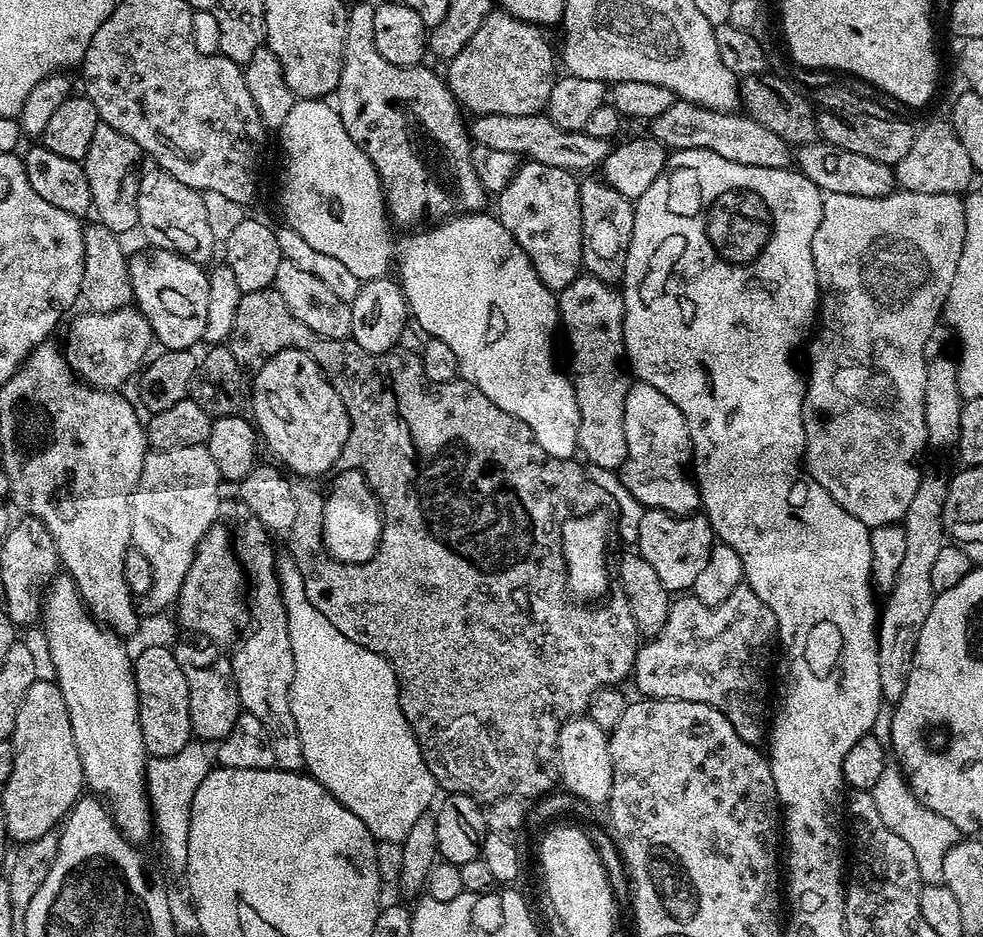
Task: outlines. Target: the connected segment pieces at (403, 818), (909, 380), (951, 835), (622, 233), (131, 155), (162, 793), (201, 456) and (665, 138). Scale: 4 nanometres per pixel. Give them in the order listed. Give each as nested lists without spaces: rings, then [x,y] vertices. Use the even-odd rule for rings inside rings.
[[[291,558],[281,559],[278,571],[294,654],[290,710],[298,726],[307,775],[338,798],[346,810],[358,814],[377,841],[403,842],[410,826],[433,807],[438,785],[402,714],[396,669],[384,656],[350,642],[314,610],[304,593],[302,574]]]
[[[893,190],[888,196],[882,198],[858,198],[854,194],[834,194],[827,193],[824,197],[824,205],[822,206],[822,222],[818,222],[818,230],[814,234],[814,242],[812,243],[812,253],[814,254],[814,270],[816,271],[816,282],[820,285],[820,303],[818,305],[818,331],[815,333],[816,341],[812,345],[809,343],[808,348],[808,376],[806,372],[806,383],[804,384],[804,459],[807,475],[814,482],[818,482],[818,486],[822,486],[822,490],[826,490],[826,494],[830,494],[830,498],[834,498],[834,502],[838,502],[838,506],[842,506],[842,510],[846,510],[850,514],[854,514],[854,518],[858,518],[858,522],[862,522],[868,529],[874,529],[878,526],[886,524],[900,524],[903,521],[906,510],[910,510],[910,502],[914,499],[914,494],[918,490],[918,482],[920,481],[921,469],[915,468],[912,463],[916,460],[916,455],[928,444],[928,435],[926,434],[926,410],[924,409],[924,399],[926,398],[926,342],[930,338],[930,334],[941,323],[944,303],[950,294],[950,286],[954,282],[954,274],[958,270],[958,258],[962,258],[962,246],[966,242],[966,214],[964,213],[964,200],[957,193],[947,192],[946,194],[918,194],[917,192],[905,192],[903,190]]]
[[[894,762],[885,763],[881,777],[870,791],[878,806],[878,814],[882,814],[882,822],[886,822],[886,826],[890,826],[890,830],[894,830],[898,838],[903,838],[906,846],[910,846],[914,853],[921,881],[924,884],[941,883],[944,879],[942,862],[951,848],[962,839],[962,833],[954,826],[954,822],[949,822],[947,818],[942,818],[942,814],[934,814],[934,810],[927,808],[912,793],[907,777]]]
[[[602,178],[579,181],[580,213],[582,214],[582,268],[587,275],[616,286],[624,279],[630,238],[634,234],[633,201],[628,200],[614,186]]]
[[[103,122],[98,126],[98,130],[94,130],[94,138],[90,138],[90,150],[86,150],[82,163],[86,182],[90,182],[95,219],[107,226],[111,232],[125,234],[124,232],[139,225],[136,199],[142,175],[140,160],[142,161],[140,147],[130,138],[126,138],[126,134]]]
[[[186,747],[178,750],[178,754],[153,756],[148,761],[148,803],[152,806],[154,832],[168,852],[183,853],[187,849],[194,792],[210,770],[210,760],[208,764],[206,757],[192,756],[192,751]]]
[[[182,446],[152,450],[144,458],[142,474],[128,499],[132,547],[146,557],[152,571],[152,585],[139,597],[141,613],[156,616],[164,607],[175,605],[180,597],[186,570],[196,553],[198,542],[217,521],[222,477],[207,447]]]
[[[677,98],[670,106],[670,110],[662,110],[651,117],[652,128],[650,135],[668,150],[710,150],[730,162],[738,162],[742,166],[762,166],[763,168],[786,168],[790,164],[790,146],[774,130],[762,126],[752,116],[741,114],[739,111],[719,112],[698,106],[689,100]]]

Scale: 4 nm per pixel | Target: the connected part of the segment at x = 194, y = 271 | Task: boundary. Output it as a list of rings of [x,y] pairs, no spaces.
[[[149,247],[148,252],[131,253],[128,256],[128,273],[132,283],[132,299],[135,307],[150,322],[155,343],[161,349],[173,352],[174,350],[192,350],[196,343],[204,340],[206,330],[206,314],[210,306],[210,286],[208,272],[201,265],[171,252],[169,248]]]

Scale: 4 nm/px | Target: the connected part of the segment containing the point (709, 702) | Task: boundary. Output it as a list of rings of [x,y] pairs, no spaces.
[[[746,586],[736,588],[734,594],[730,594],[730,598],[726,598],[726,602],[718,602],[718,606],[706,606],[696,596],[691,594],[677,595],[669,603],[666,622],[662,626],[662,630],[658,630],[656,636],[645,639],[641,643],[640,649],[636,651],[634,681],[636,680],[636,688],[640,691],[637,693],[641,697],[651,698],[653,700],[685,700],[686,702],[702,702],[706,706],[714,706],[714,710],[718,710],[730,722],[730,726],[734,726],[734,730],[738,733],[738,738],[742,738],[742,742],[757,746],[763,745],[770,731],[768,671],[772,668],[772,648],[774,652],[777,644],[776,619],[770,610],[770,606],[766,606],[766,602],[762,602],[762,598],[758,598],[758,594],[754,594],[754,590],[750,590]]]

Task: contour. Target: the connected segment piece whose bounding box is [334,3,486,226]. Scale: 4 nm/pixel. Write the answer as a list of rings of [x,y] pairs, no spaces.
[[[356,4],[348,8],[348,21],[346,22],[346,42],[344,43],[344,65],[342,66],[342,74],[340,81],[334,93],[334,107],[340,113],[342,118],[342,126],[346,126],[346,134],[350,134],[350,138],[359,146],[366,154],[366,158],[370,158],[370,162],[374,166],[374,170],[380,179],[380,186],[384,191],[384,204],[388,208],[388,215],[393,225],[399,224],[416,224],[424,215],[428,215],[432,222],[443,222],[452,219],[453,216],[467,216],[476,214],[481,211],[480,208],[486,199],[486,193],[482,182],[478,178],[478,174],[472,165],[472,149],[473,141],[470,139],[469,129],[466,127],[466,120],[460,117],[462,113],[461,105],[456,103],[455,96],[449,90],[447,83],[436,72],[424,68],[420,64],[411,64],[410,66],[394,66],[394,62],[386,62],[386,58],[382,58],[382,54],[378,54],[378,50],[374,46],[374,14],[372,13],[373,5]]]

